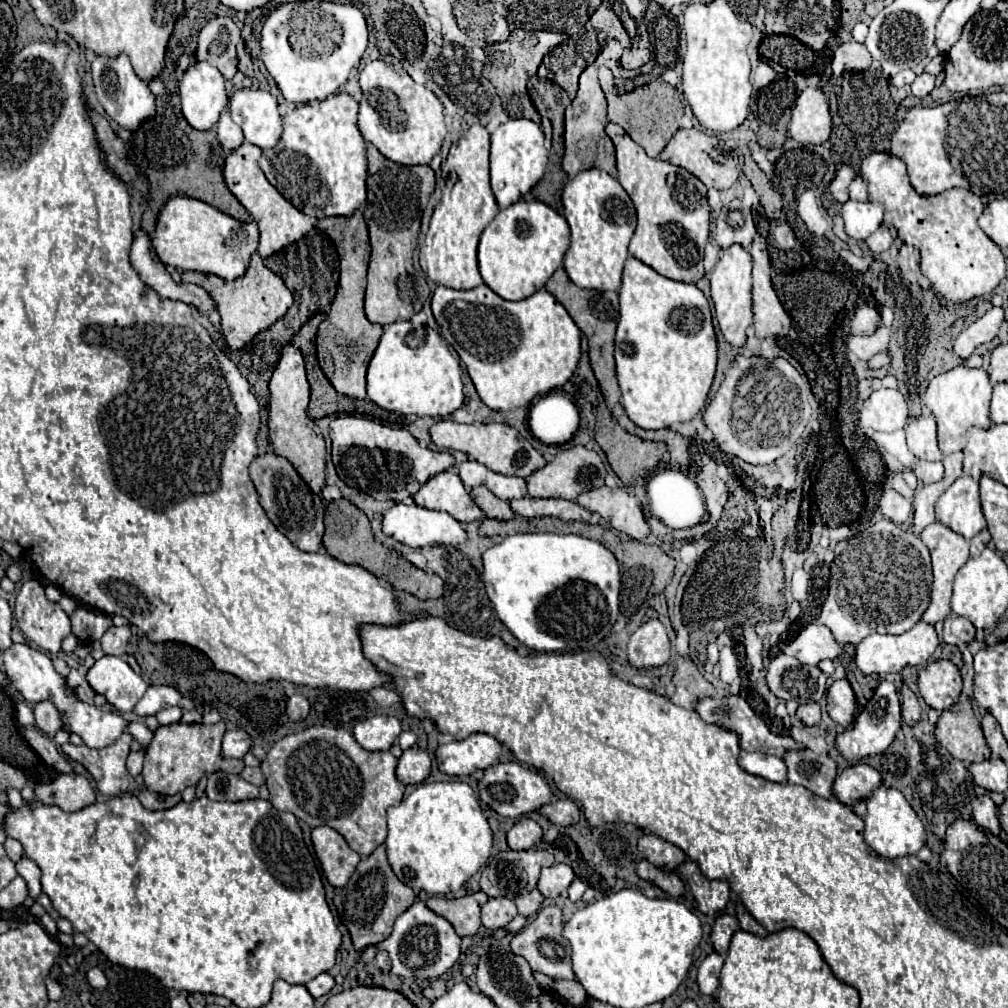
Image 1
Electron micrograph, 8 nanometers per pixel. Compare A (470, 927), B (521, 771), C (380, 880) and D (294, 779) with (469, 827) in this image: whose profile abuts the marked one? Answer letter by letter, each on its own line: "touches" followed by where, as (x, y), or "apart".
A: touches (443, 895)
B: touches (479, 800)
C: touches (395, 873)
D: touches (386, 815)

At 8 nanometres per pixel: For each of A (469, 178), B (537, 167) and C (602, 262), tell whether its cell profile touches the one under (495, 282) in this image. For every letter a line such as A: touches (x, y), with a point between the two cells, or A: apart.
A: touches (477, 247)
B: touches (511, 204)
C: touches (570, 237)

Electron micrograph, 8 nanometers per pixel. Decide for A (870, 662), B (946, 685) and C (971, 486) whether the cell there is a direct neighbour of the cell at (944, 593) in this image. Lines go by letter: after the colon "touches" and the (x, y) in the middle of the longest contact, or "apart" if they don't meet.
A: touches (928, 623)
B: apart
C: touches (953, 529)

